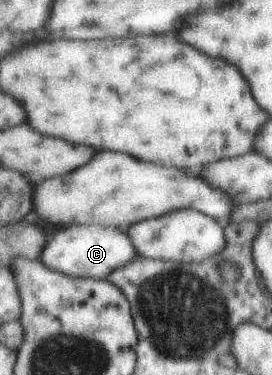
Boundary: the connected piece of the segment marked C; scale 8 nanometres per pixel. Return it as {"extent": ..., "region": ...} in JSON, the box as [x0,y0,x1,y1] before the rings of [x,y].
{"extent":[39,225,138,278],"region":[[[71,225],[64,227],[46,242],[39,261],[49,268],[70,277],[109,278],[116,268],[126,265],[137,256],[138,250],[131,244],[131,239],[121,226],[106,227],[101,225]]]}

